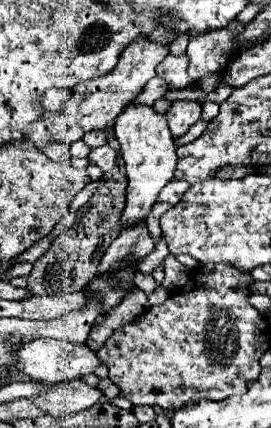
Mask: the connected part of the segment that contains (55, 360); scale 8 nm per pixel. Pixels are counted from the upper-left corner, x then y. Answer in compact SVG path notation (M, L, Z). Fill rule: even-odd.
M35 339L35 341L29 341L29 343L25 343L25 345L21 345L17 349L17 357L19 357L17 367L25 375L29 375L31 379L35 379L39 383L47 383L47 385L81 379L81 377L85 377L89 373L95 373L95 369L101 365L101 361L95 355L95 351L91 351L87 345L77 345L77 343L63 341L57 347L55 339Z

